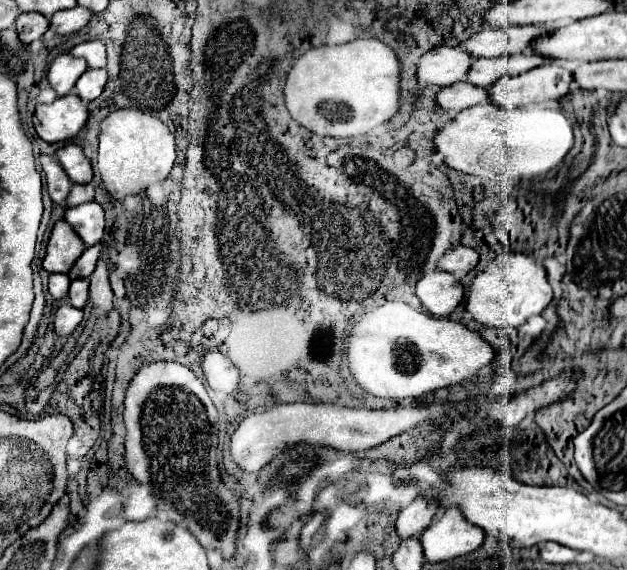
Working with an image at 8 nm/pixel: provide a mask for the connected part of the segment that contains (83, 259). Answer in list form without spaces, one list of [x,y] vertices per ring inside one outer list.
[[[101,243],[97,245],[91,245],[83,251],[83,255],[77,259],[77,263],[73,265],[73,269],[69,271],[69,277],[71,279],[81,279],[81,277],[89,277],[97,265],[101,257]]]

